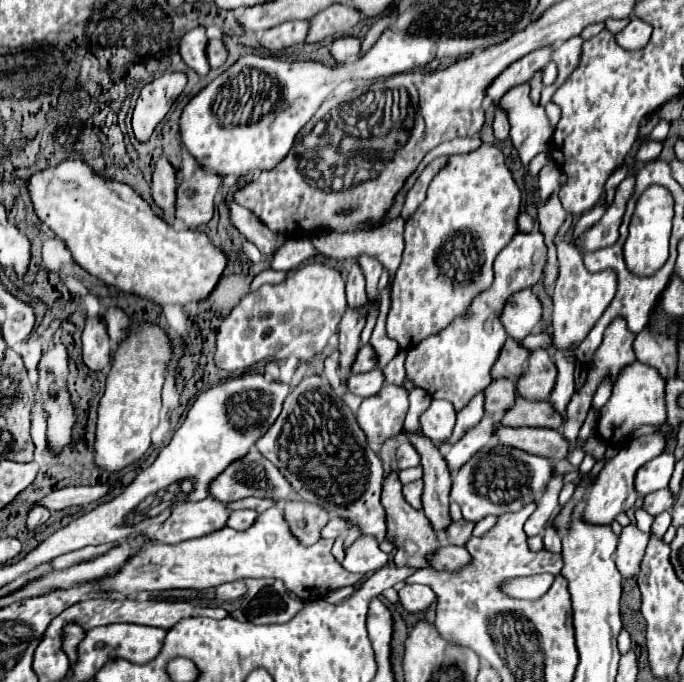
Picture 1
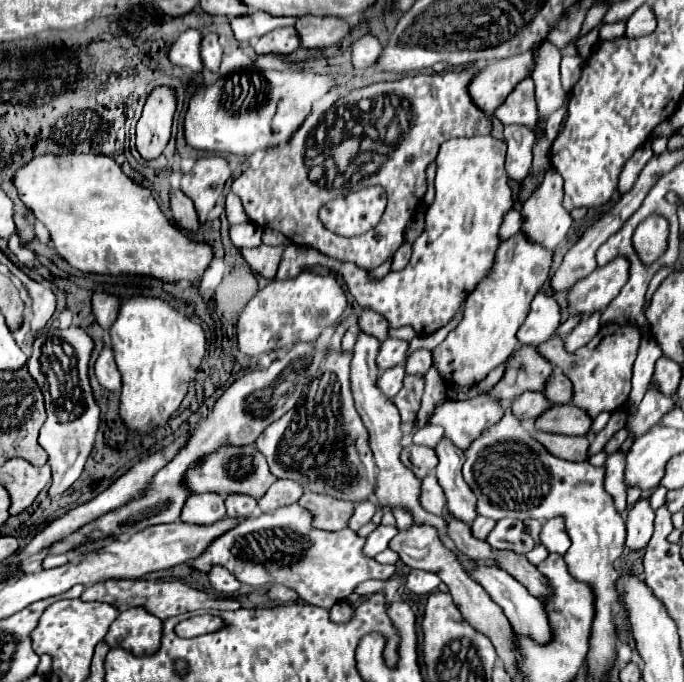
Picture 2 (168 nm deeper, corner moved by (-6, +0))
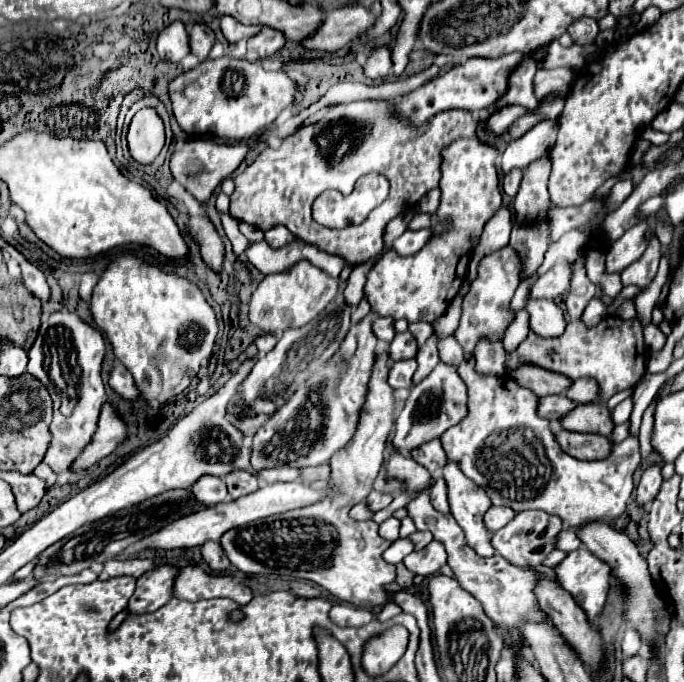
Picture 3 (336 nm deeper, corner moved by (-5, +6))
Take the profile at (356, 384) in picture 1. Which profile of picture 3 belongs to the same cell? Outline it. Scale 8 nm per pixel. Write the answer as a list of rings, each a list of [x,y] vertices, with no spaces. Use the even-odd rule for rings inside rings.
[[[406,359],[406,361],[394,363],[392,369],[390,369],[390,375],[388,375],[388,383],[394,389],[400,389],[400,387],[410,389],[412,387],[412,375],[414,375],[416,367],[418,367],[418,363],[414,359]]]

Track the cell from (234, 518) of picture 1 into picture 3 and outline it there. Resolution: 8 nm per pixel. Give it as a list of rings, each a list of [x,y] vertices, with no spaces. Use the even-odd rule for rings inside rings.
[[[234,471],[228,477],[224,477],[226,485],[228,485],[228,495],[232,499],[248,495],[252,491],[258,489],[258,479],[252,477],[252,473],[242,473],[242,471]]]

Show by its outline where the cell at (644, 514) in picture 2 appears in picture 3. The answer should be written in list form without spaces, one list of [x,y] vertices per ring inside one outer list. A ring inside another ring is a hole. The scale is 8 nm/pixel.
[[[652,463],[648,469],[644,469],[642,479],[640,479],[640,483],[638,483],[638,489],[636,489],[636,501],[638,501],[638,503],[646,505],[646,503],[650,503],[650,501],[656,497],[658,489],[660,489],[660,485],[662,485],[660,469],[662,469],[660,463]]]

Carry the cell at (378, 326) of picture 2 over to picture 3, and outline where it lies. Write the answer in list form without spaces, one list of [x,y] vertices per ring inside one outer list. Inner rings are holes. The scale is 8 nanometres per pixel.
[[[382,317],[382,319],[374,321],[374,333],[376,333],[376,337],[378,337],[380,341],[390,343],[390,341],[394,339],[394,335],[396,335],[396,331],[394,331],[394,319]]]

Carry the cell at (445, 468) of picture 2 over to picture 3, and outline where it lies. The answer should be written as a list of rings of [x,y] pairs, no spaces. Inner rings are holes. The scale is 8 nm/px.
[[[448,461],[444,467],[444,479],[448,485],[448,501],[454,519],[466,533],[468,545],[480,555],[480,557],[492,557],[496,551],[490,543],[492,531],[486,529],[482,517],[490,509],[490,499],[486,493],[474,485],[460,469],[454,465],[454,461]]]

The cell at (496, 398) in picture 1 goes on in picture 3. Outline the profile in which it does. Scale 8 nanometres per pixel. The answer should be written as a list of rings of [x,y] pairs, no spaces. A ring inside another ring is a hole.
[[[550,395],[540,399],[538,415],[548,421],[560,421],[564,415],[568,415],[576,407],[574,401],[570,401],[566,395]]]

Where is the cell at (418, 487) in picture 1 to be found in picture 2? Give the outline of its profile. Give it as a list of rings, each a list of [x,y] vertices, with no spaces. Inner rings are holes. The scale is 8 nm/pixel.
[[[431,471],[431,475],[427,475],[423,481],[423,491],[419,495],[419,503],[423,503],[423,509],[433,513],[433,515],[443,515],[445,511],[445,495],[443,489],[437,483],[435,473]]]

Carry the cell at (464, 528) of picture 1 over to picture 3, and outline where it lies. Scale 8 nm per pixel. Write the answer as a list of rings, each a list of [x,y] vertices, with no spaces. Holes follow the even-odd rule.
[[[490,507],[484,515],[484,521],[490,531],[498,531],[498,529],[506,527],[506,523],[510,523],[514,519],[514,515],[516,515],[516,511],[510,507]]]

